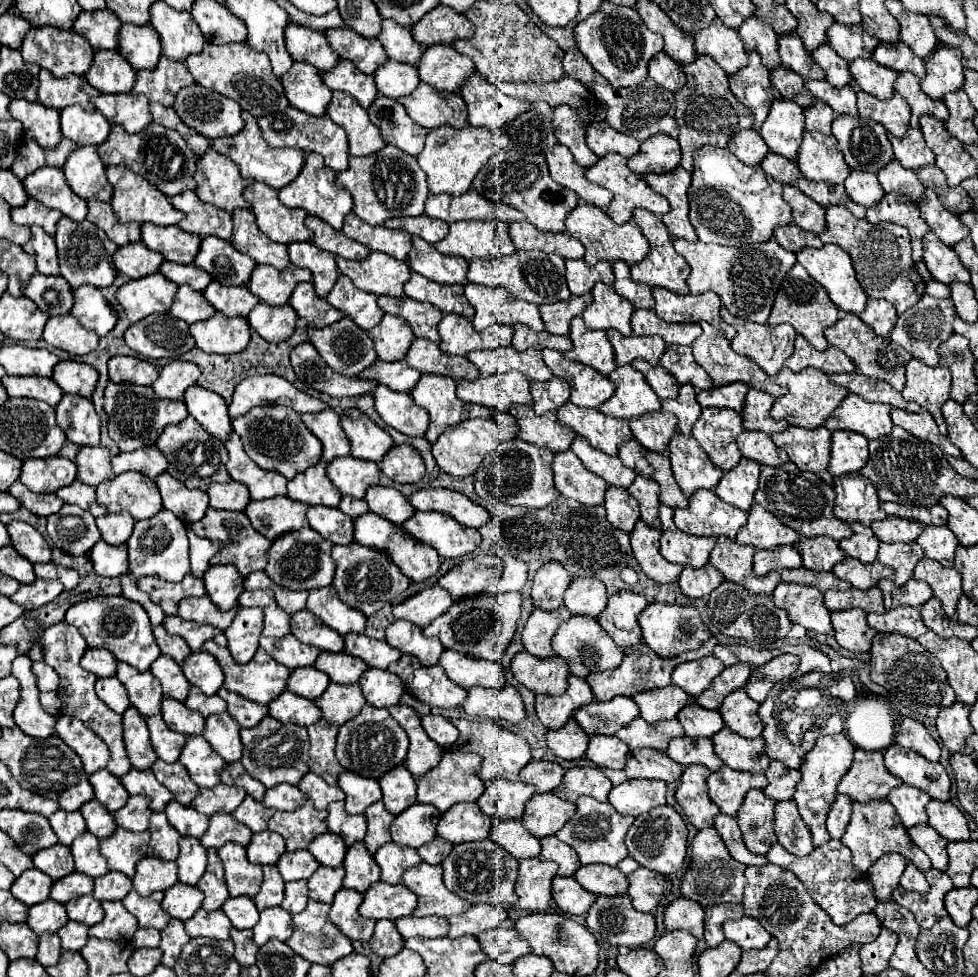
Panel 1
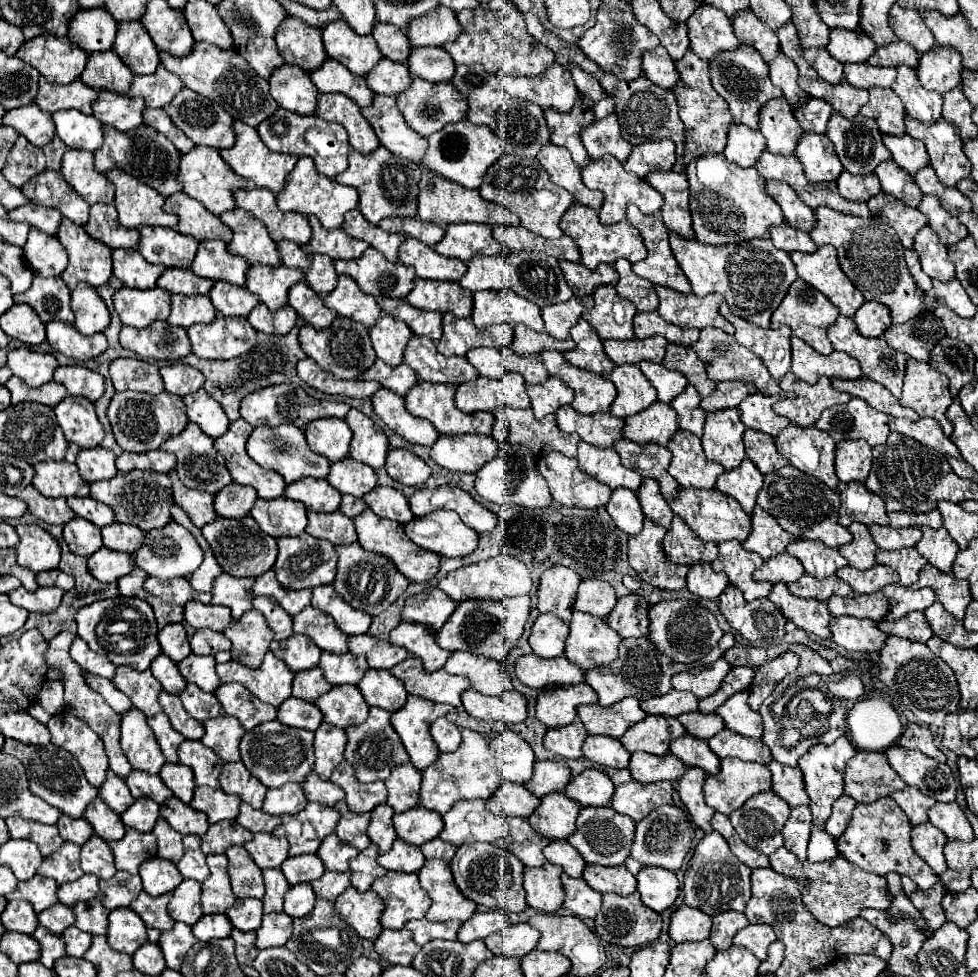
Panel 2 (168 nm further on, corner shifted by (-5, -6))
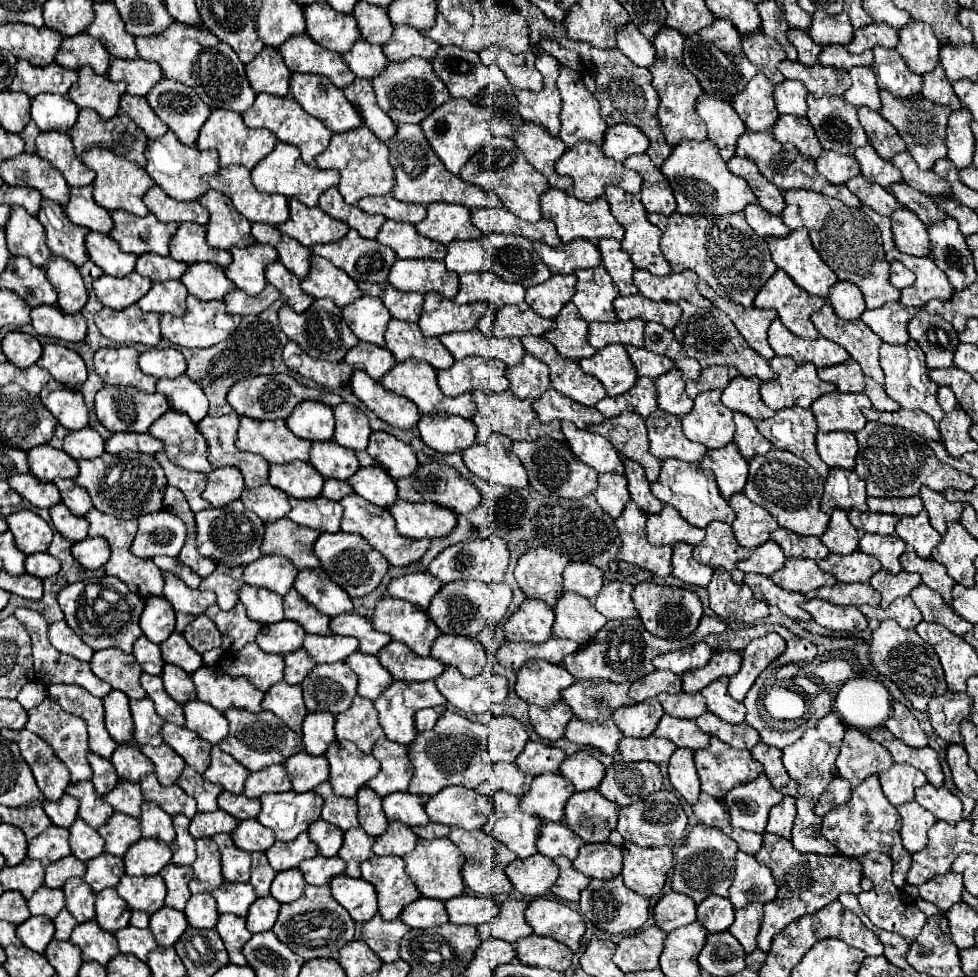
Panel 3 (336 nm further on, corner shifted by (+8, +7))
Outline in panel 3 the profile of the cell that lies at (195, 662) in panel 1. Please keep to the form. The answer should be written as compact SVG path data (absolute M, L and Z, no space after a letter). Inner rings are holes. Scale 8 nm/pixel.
M173 632L165 642L159 644L159 648L161 648L161 658L165 662L183 668L187 674L191 674L203 666L201 656L191 650L187 640L179 632Z

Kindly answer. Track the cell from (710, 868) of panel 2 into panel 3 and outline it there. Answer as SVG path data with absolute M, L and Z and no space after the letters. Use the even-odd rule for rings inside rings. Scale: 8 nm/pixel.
M699 824L689 832L685 844L677 850L673 866L673 890L691 896L695 904L703 902L711 894L727 896L735 878L735 854L737 844L727 834L723 834L717 828Z

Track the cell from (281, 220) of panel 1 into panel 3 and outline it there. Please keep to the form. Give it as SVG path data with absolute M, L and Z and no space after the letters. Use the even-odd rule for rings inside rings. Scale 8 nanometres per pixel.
M227 166L217 174L205 178L213 190L231 198L235 210L249 222L265 222L279 226L289 218L287 198L281 194L263 194L255 190L249 170L245 166Z

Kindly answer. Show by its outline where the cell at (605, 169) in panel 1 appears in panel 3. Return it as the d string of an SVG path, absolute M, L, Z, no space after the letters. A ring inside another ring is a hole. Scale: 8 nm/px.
M577 142L577 146L569 148L555 164L555 170L557 174L567 174L573 178L573 196L583 200L583 202L593 202L595 198L603 196L605 192L605 186L613 184L613 186L619 186L623 188L625 192L629 194L639 194L641 190L641 176L633 170L627 170L621 162L613 160L613 158L607 158L601 148L593 142Z

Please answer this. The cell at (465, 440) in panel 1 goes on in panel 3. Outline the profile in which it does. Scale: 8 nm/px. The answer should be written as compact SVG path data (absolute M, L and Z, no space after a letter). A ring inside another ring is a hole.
M449 414L421 416L417 428L423 442L441 454L463 452L475 442L477 436L477 426L471 420Z

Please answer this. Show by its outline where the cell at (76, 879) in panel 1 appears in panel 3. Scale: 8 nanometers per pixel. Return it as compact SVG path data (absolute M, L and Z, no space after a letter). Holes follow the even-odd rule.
M65 856L45 868L45 886L61 888L71 876L83 876L85 864L75 856Z

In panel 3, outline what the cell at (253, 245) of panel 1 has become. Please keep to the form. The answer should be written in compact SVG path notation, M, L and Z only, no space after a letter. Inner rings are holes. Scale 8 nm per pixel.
M207 190L207 194L201 194L201 198L197 198L197 202L209 210L209 246L229 250L233 246L255 244L251 236L251 224L241 214L237 214L237 210L231 204L231 198L217 190Z

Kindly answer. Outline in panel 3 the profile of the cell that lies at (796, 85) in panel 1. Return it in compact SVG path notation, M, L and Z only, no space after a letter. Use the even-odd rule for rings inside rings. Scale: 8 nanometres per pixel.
M753 32L753 36L743 36L741 34L741 48L745 52L745 56L751 60L751 64L759 66L761 72L773 82L773 84L781 84L785 78L783 74L777 70L777 64L781 60L787 60L787 54L783 52L781 44L775 38L765 36L763 32Z

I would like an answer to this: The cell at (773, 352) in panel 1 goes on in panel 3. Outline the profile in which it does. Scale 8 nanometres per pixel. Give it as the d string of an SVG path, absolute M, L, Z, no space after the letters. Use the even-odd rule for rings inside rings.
M699 280L697 290L701 292L701 296L705 296L707 300L711 300L713 306L717 306L719 310L723 310L731 318L731 322L735 324L735 328L741 332L741 336L747 340L747 344L755 352L759 352L767 360L771 360L775 356L773 350L767 344L767 328L777 318L777 312L775 310L739 306L737 302L733 302L729 298L717 296L703 280Z

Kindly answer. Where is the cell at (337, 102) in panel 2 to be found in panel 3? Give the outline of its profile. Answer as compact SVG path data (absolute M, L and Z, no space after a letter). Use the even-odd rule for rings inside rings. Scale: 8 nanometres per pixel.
M291 74L289 94L301 108L319 118L331 132L347 132L361 126L361 116L329 78L319 74Z

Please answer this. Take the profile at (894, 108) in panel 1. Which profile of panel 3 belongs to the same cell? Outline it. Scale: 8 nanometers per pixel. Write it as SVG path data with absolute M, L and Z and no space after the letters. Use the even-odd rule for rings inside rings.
M853 68L849 70L849 76L853 80L851 88L845 92L845 100L853 104L855 108L867 106L871 110L881 110L881 100L879 100L879 88L877 88L877 78L871 68Z

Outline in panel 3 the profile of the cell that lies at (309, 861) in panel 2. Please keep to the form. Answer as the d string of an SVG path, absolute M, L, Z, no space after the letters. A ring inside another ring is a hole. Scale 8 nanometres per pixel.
M305 832L305 834L299 834L291 842L275 842L265 854L273 870L283 872L289 868L297 868L307 858L317 856L317 846L311 842L309 834Z

